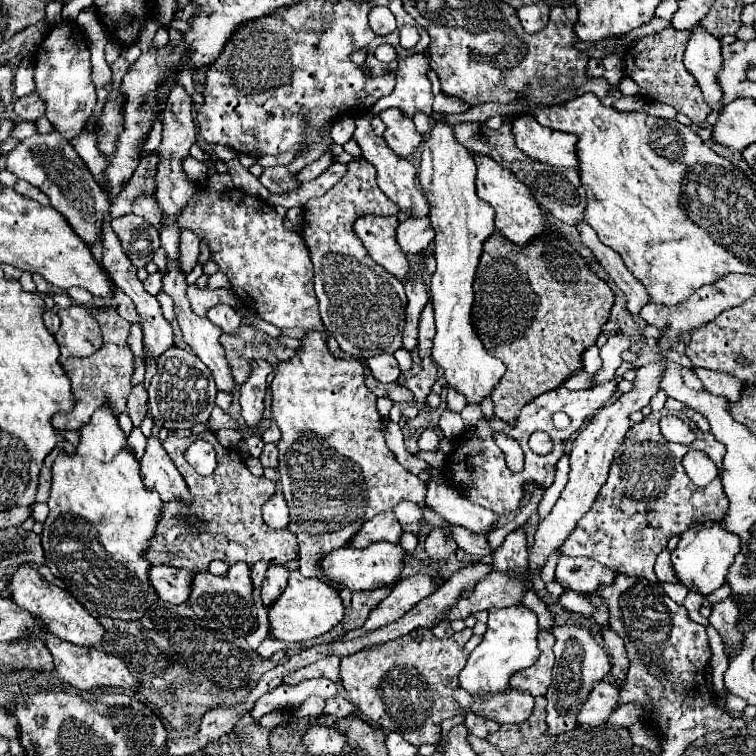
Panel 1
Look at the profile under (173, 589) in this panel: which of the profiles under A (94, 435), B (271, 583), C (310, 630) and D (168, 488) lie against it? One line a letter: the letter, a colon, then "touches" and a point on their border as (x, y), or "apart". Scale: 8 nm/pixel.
A: touches (151, 584)
B: apart
C: apart
D: apart

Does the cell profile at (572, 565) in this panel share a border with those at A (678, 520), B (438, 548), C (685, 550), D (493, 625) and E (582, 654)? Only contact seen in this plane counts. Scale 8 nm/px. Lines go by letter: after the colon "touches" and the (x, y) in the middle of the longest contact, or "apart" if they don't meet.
A: touches (592, 558)
B: apart
C: apart
D: apart
E: apart

